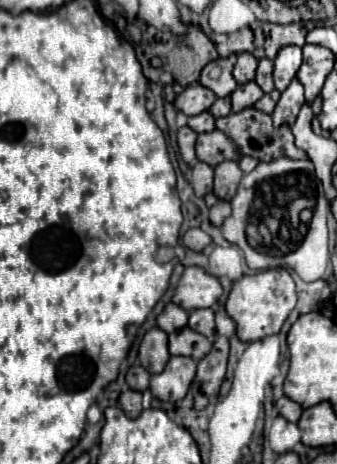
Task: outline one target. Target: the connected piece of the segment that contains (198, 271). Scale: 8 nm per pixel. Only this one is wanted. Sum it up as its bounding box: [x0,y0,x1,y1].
[172,266,222,312]

